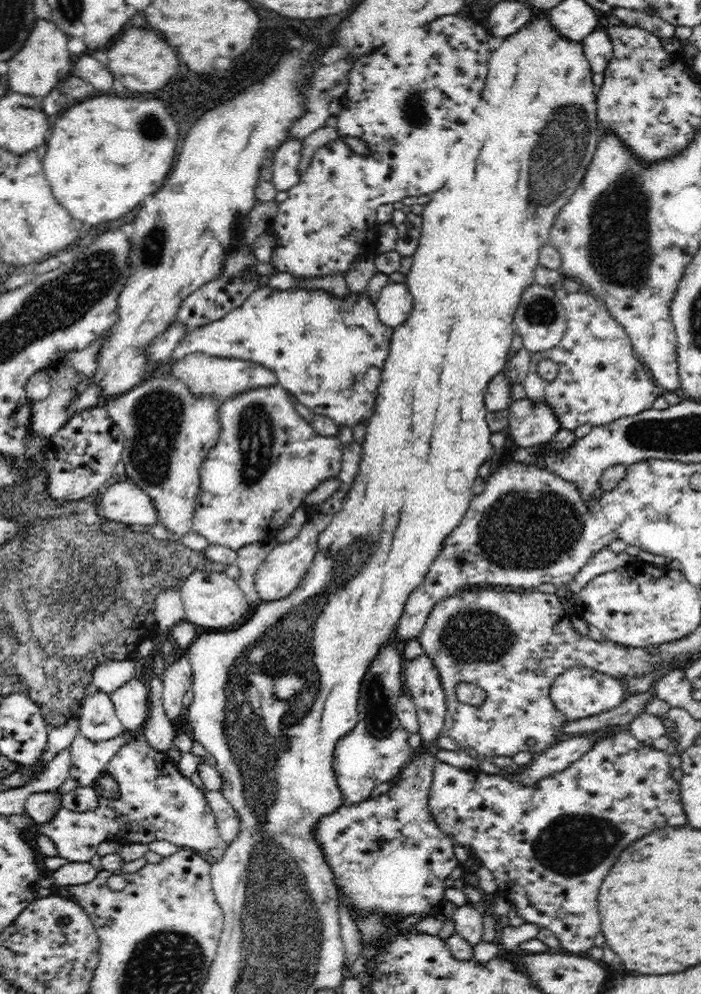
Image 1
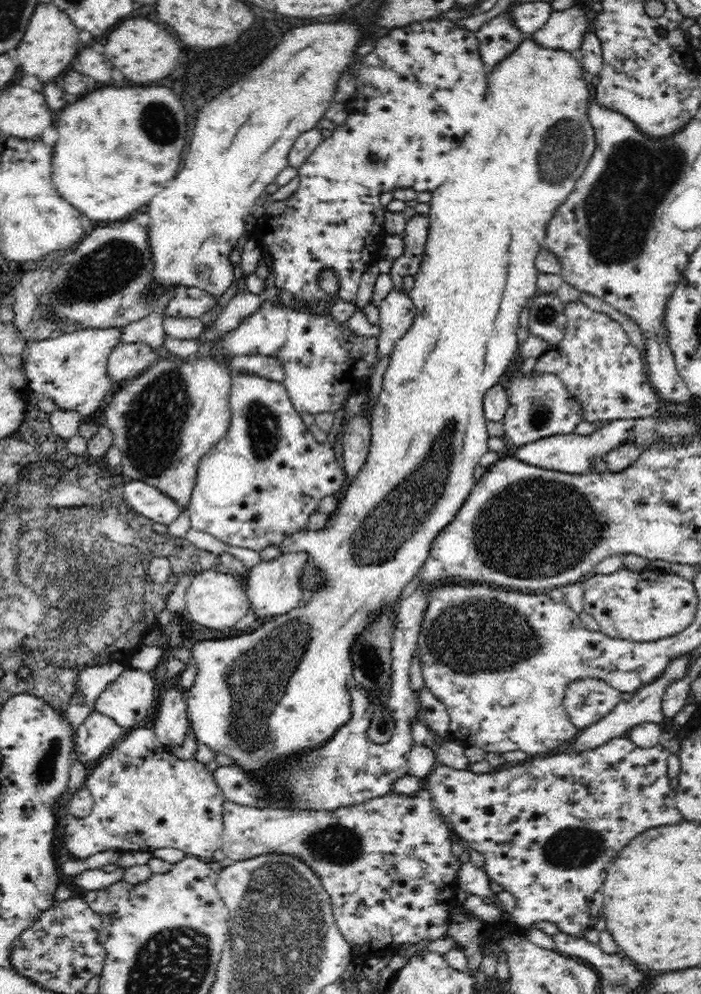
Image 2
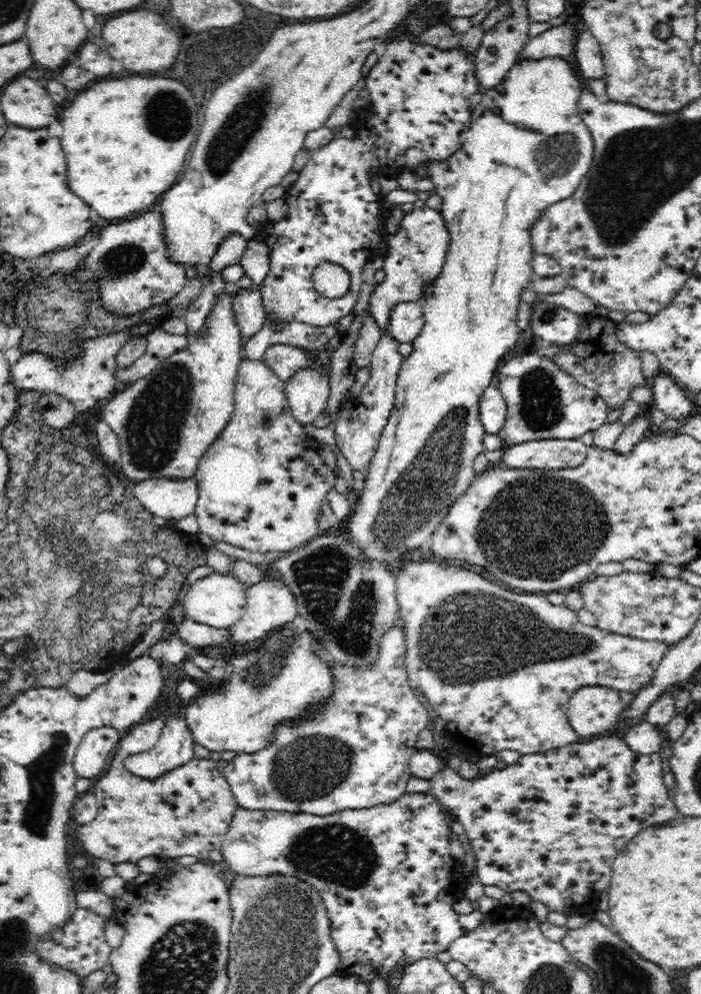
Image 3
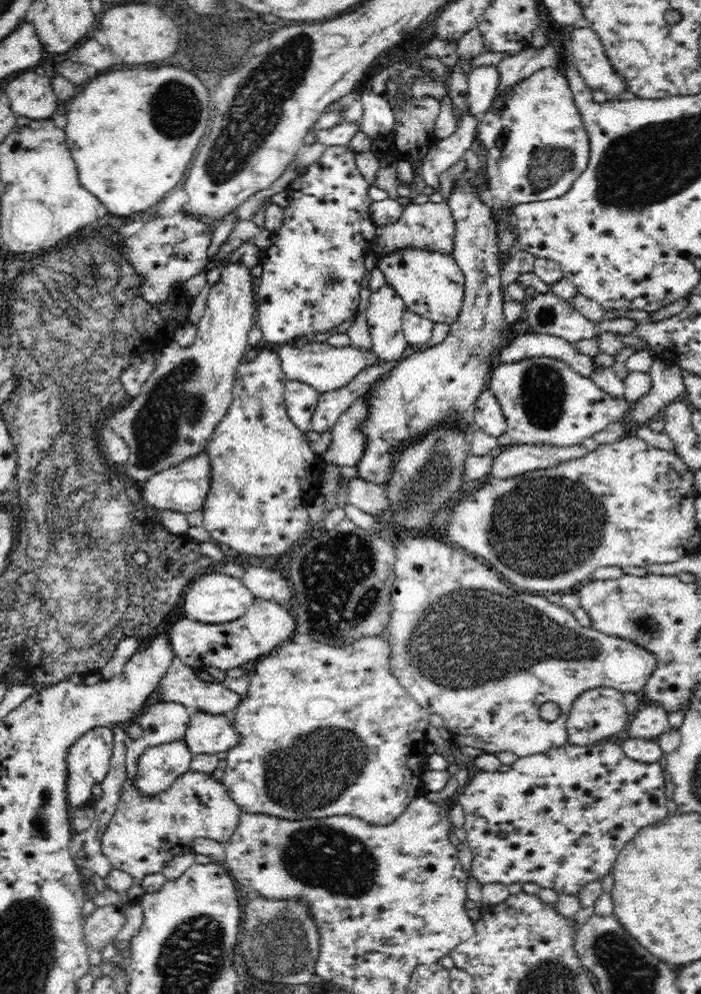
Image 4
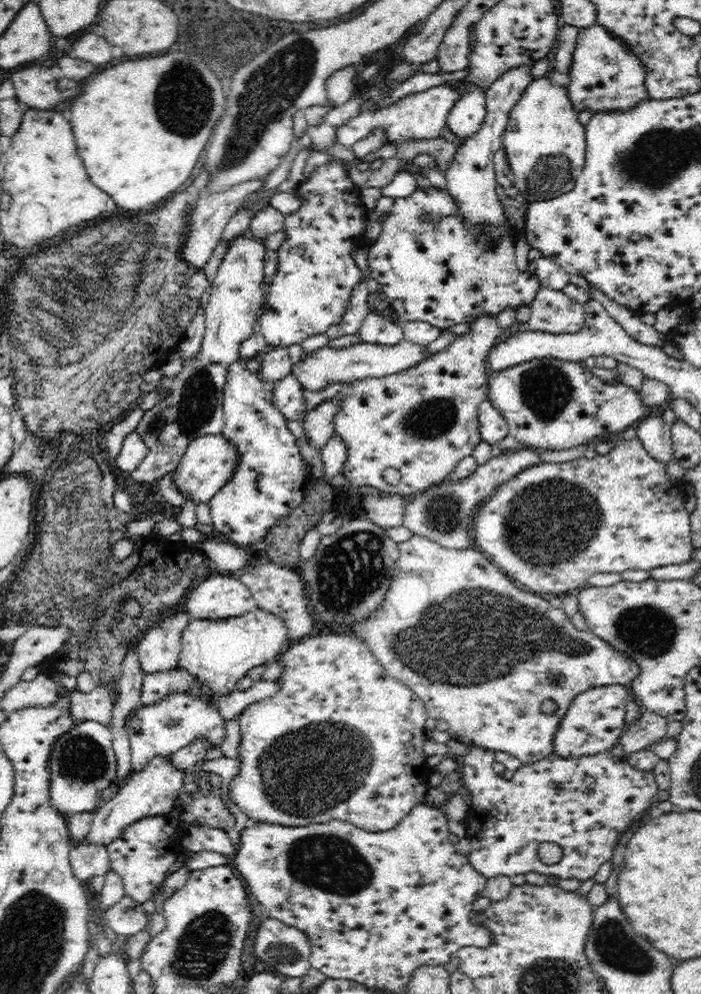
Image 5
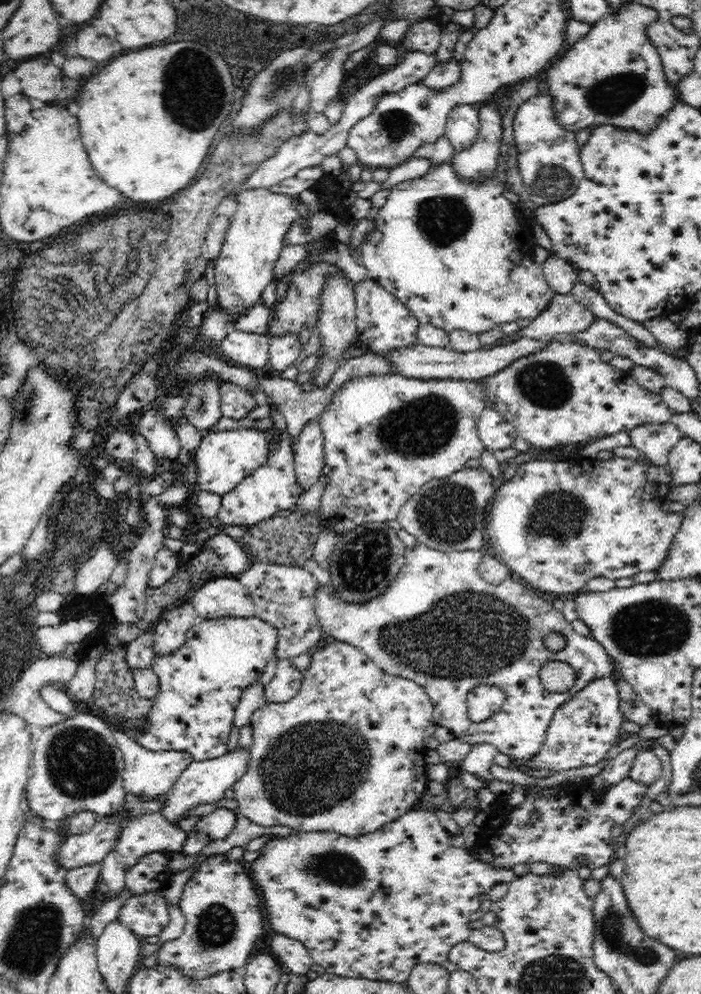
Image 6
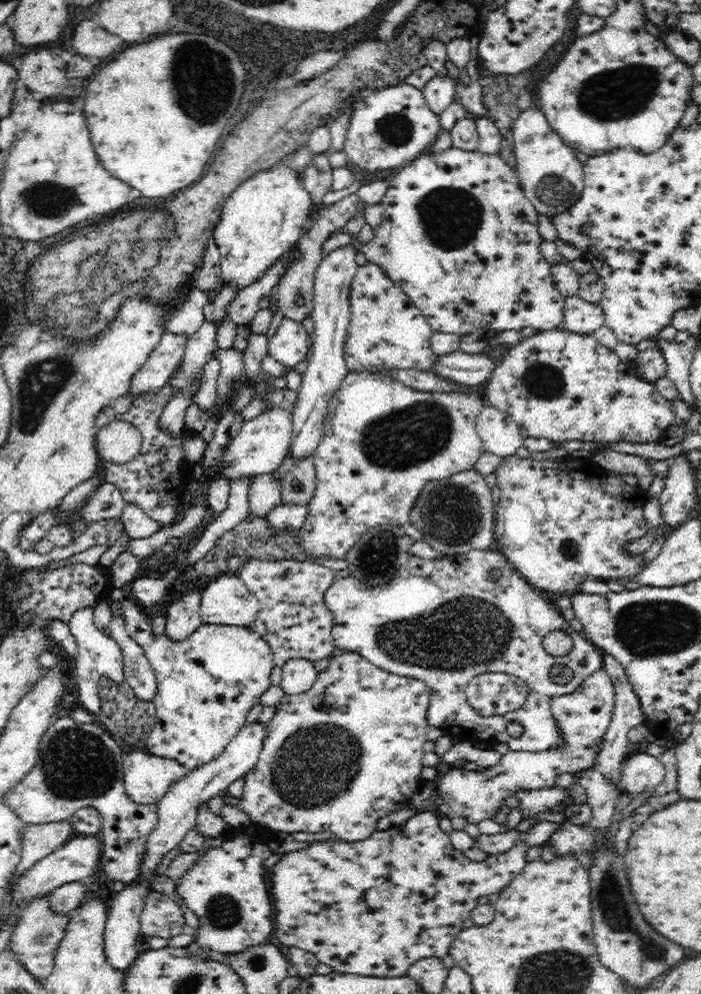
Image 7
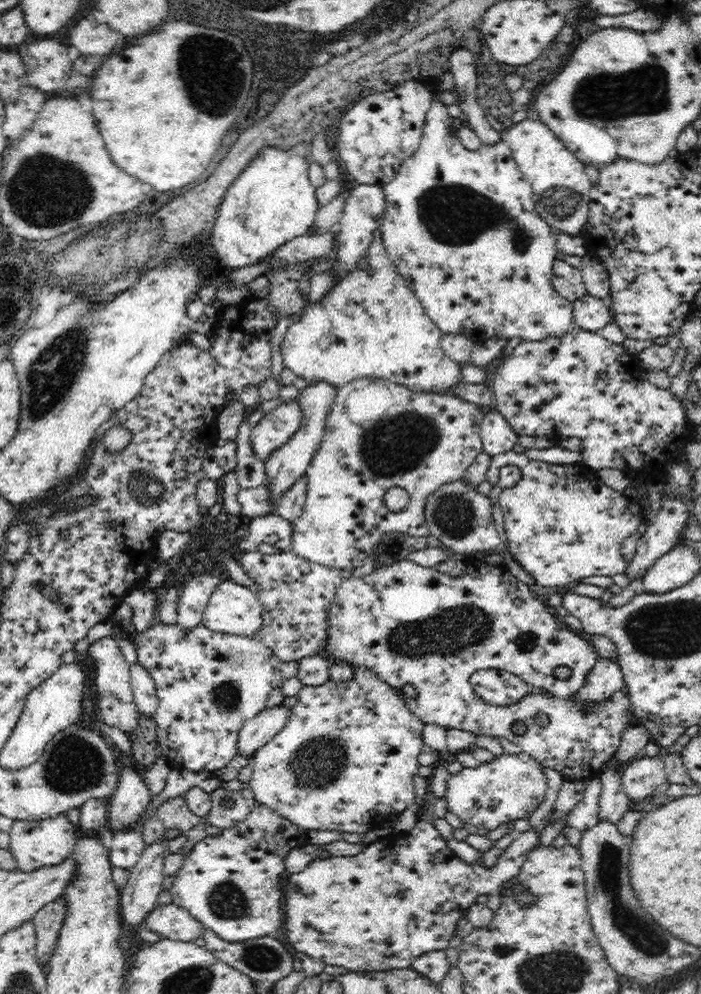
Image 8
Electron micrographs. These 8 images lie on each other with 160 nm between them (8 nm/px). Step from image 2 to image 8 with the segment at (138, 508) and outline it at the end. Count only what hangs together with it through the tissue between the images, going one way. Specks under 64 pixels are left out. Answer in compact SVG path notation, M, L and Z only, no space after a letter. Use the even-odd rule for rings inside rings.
M299 400L283 403L265 414L251 428L252 450L264 461L301 427L303 412Z

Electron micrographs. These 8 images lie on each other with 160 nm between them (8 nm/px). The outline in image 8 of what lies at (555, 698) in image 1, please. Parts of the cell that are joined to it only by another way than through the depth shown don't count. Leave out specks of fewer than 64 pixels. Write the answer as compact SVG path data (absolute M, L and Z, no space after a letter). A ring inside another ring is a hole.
M600 657L588 674L586 684L575 694L575 700L602 702L621 689L625 689L625 680L617 658ZM477 670L470 675L469 681L481 700L496 706L506 706L512 702L518 702L520 698L534 690L534 687L506 670ZM528 753L502 754L490 762L475 767L464 767L448 780L446 794L447 808L461 818L467 827L492 830L500 824L530 818L544 802L548 784L542 765Z

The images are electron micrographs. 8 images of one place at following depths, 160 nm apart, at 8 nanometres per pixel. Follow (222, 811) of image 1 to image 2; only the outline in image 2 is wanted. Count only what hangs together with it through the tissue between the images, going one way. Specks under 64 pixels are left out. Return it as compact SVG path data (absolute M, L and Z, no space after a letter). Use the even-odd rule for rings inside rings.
M420 789L413 795L400 794L395 791L378 797L372 800L360 803L354 806L340 807L339 809L329 810L298 810L298 809L278 809L278 808L254 808L249 806L242 806L235 802L228 800L223 804L223 845L221 846L222 852L226 855L226 858L234 861L243 861L244 859L253 859L260 855L292 855L296 859L300 859L305 866L308 866L312 870L312 873L320 879L322 887L326 889L328 896L330 897L330 904L332 905L332 915L334 920L340 929L342 935L350 948L355 948L356 951L352 952L352 962L355 964L361 964L360 972L365 967L366 961L369 958L380 958L386 955L391 957L396 954L396 948L415 945L421 940L429 940L430 942L447 938L447 932L449 929L449 916L450 904L442 902L440 900L440 888L438 884L452 884L457 882L457 872L460 870L460 862L456 856L452 853L452 843L455 838L455 833L452 828L447 824L445 818L441 815L441 812L433 805L433 798L426 789Z

